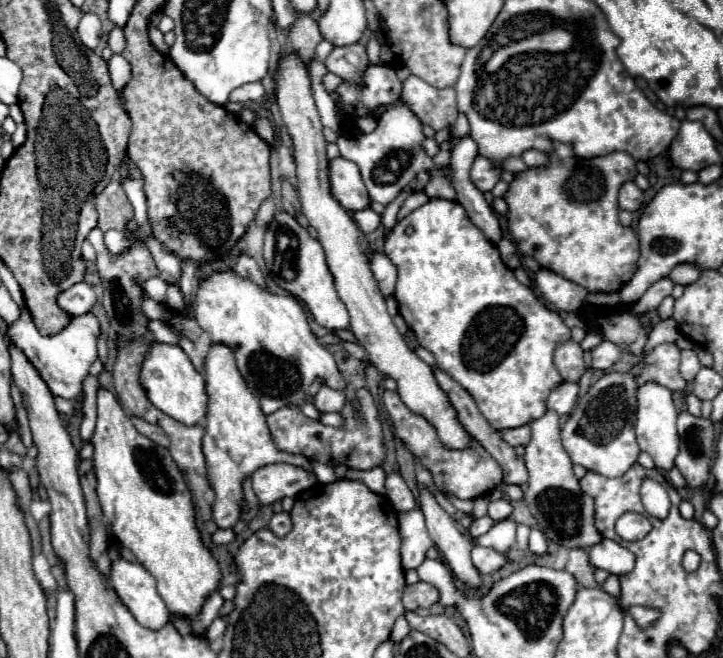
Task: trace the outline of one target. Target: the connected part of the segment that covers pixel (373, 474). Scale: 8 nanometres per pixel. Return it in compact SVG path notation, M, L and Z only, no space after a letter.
M374 467L370 471L352 471L352 469L348 469L346 471L346 479L360 481L370 491L374 491L378 495L384 495L384 469L382 467Z

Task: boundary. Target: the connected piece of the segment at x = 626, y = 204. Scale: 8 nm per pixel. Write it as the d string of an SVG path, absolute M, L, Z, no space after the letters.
M626 181L620 189L620 199L618 201L620 201L622 209L636 211L636 209L640 209L640 205L644 201L644 193L642 193L642 189L636 187L634 181Z

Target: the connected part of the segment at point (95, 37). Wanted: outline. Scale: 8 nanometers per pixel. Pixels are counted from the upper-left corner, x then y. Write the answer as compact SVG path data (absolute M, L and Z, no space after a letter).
M86 13L86 15L80 19L78 35L80 35L80 41L82 41L86 47L94 49L94 47L100 43L100 35L102 35L98 15L94 15L94 13Z

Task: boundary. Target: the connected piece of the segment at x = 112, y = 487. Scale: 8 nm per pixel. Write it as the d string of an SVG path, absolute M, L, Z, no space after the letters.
M98 387L98 421L96 421L96 431L92 435L92 445L94 445L92 463L98 481L96 491L104 517L112 525L112 533L118 537L118 541L124 547L128 547L136 555L138 563L156 579L158 593L166 601L168 609L186 619L196 617L208 595L218 589L220 567L212 559L210 551L202 547L200 533L194 521L194 505L192 505L190 489L186 487L186 481L178 471L176 463L172 461L168 449L152 443L144 435L138 435L130 417L122 411L116 395L104 387Z

